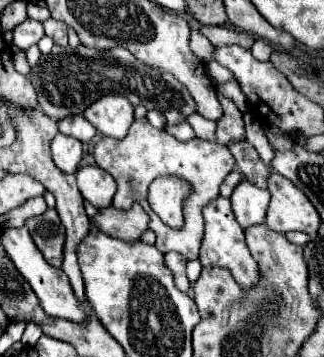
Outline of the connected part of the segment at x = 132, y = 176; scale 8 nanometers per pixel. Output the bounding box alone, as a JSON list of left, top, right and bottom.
[93,119,235,259]

